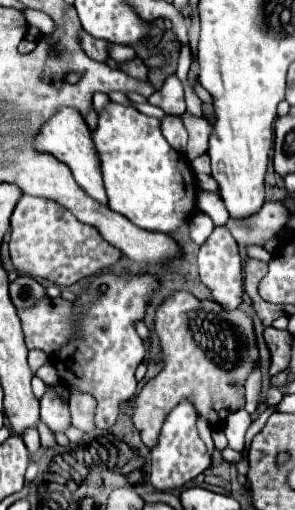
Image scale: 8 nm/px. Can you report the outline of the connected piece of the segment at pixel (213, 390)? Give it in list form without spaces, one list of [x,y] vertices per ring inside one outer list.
[[[175,291],[165,297],[165,301],[155,311],[155,333],[161,345],[163,369],[153,379],[149,379],[131,401],[121,403],[119,407],[121,411],[133,411],[131,419],[135,429],[141,433],[143,443],[149,449],[155,447],[167,415],[181,403],[181,399],[187,399],[195,407],[197,415],[211,425],[211,429],[223,429],[227,415],[245,407],[245,381],[251,371],[259,367],[259,347],[253,319],[241,309],[227,309],[213,299],[199,301],[189,291]]]

